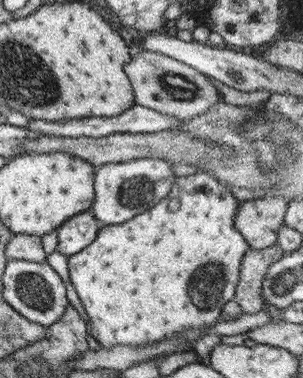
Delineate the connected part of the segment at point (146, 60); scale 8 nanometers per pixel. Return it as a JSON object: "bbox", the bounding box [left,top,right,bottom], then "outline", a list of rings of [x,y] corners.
{"bbox":[123,49,221,120],"outline":[[[142,49],[123,66],[131,82],[134,104],[181,120],[193,118],[209,110],[221,96],[218,86],[197,70],[165,55]]]}

